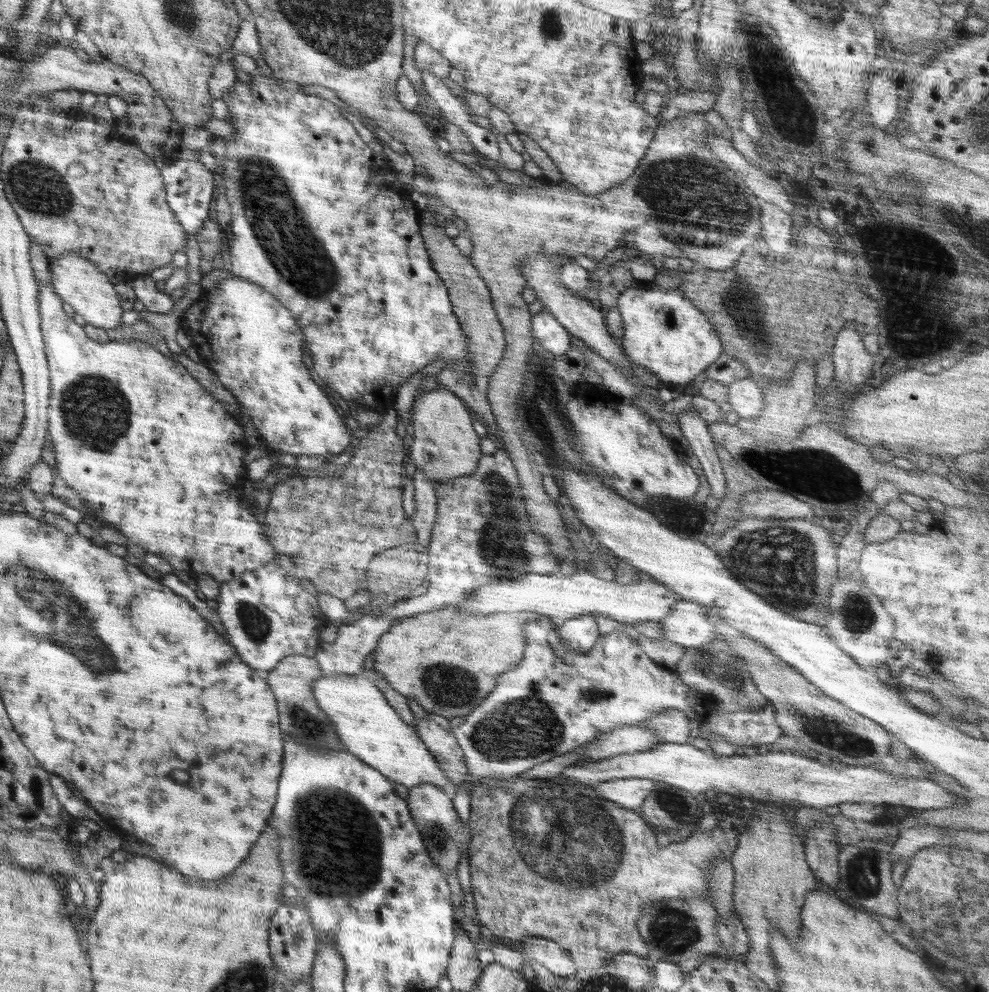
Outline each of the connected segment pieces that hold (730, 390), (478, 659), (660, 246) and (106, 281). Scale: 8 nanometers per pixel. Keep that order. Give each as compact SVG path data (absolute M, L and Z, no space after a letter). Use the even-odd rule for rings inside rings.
M750 377L728 384L724 397L728 398L731 410L744 419L756 418L765 406L763 390Z
M450 610L408 616L402 622L394 623L383 636L380 636L374 650L373 670L378 671L401 695L410 699L415 698L426 712L439 714L448 720L466 716L494 690L494 686L498 684L498 676L512 670L524 658L526 638L522 628L528 622L528 618L530 618L528 612L518 612L518 614L496 612L496 614L462 618Z
M644 224L637 227L634 231L633 242L645 254L645 257L653 257L654 255L663 257L674 256L674 258L683 257L682 250L676 246L675 242L664 238L659 228L656 228L652 224Z
M61 255L60 257L49 258L48 269L52 271L50 280L55 293L74 308L75 312L92 326L98 328L116 328L122 320L122 306L120 298L110 284L110 278L88 259L79 255Z

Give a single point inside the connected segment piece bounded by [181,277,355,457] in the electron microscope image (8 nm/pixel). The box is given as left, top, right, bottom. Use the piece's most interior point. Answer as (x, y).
(244, 335)

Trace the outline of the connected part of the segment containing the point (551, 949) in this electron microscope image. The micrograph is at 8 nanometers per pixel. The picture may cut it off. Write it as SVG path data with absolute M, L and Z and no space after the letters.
M538 937L524 938L518 946L525 955L538 961L553 975L572 976L579 970L570 954L552 940Z

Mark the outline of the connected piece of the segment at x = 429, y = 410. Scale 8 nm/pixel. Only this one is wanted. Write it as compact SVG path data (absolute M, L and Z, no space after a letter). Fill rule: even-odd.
M443 385L440 388L432 392L426 392L419 399L415 399L413 417L411 418L411 425L414 426L415 433L407 449L409 457L415 464L415 470L420 470L430 482L444 484L444 482L452 480L452 477L472 474L482 457L482 451L480 451L481 438L478 437L472 427L472 417L468 414L468 410L459 397L449 392Z

